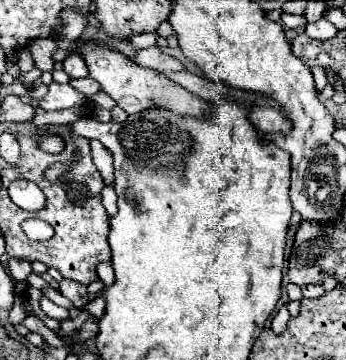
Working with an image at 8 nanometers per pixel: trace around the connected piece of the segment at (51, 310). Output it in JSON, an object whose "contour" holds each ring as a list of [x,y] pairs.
{"contour":[[[42,294],[42,298],[40,300],[40,306],[48,317],[55,318],[60,322],[67,320],[70,316],[67,309],[55,305],[53,302],[48,300],[44,294]]]}

